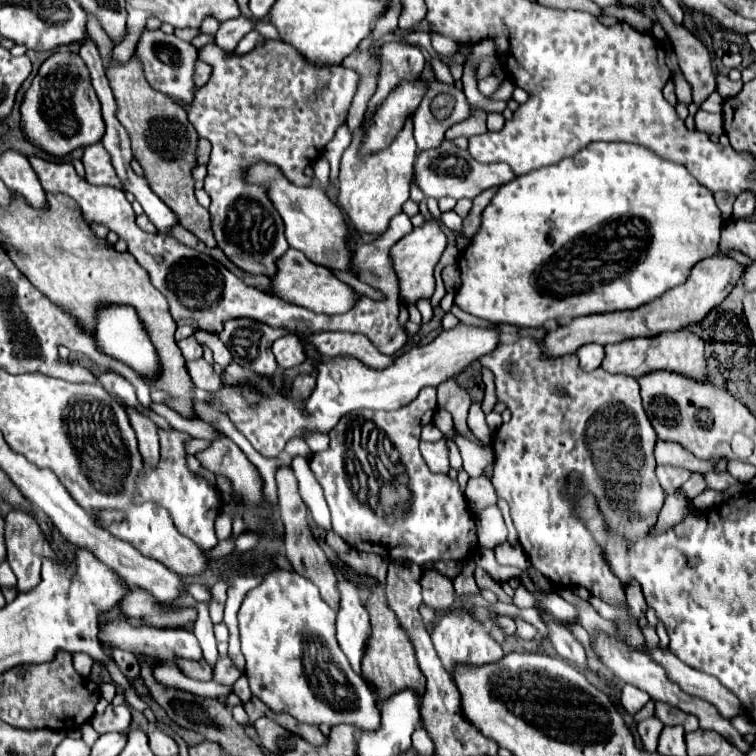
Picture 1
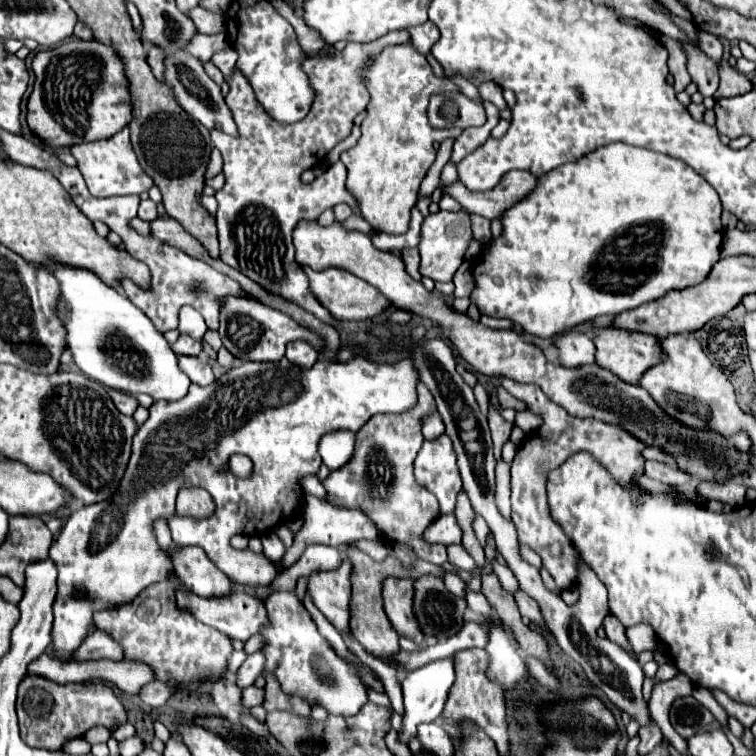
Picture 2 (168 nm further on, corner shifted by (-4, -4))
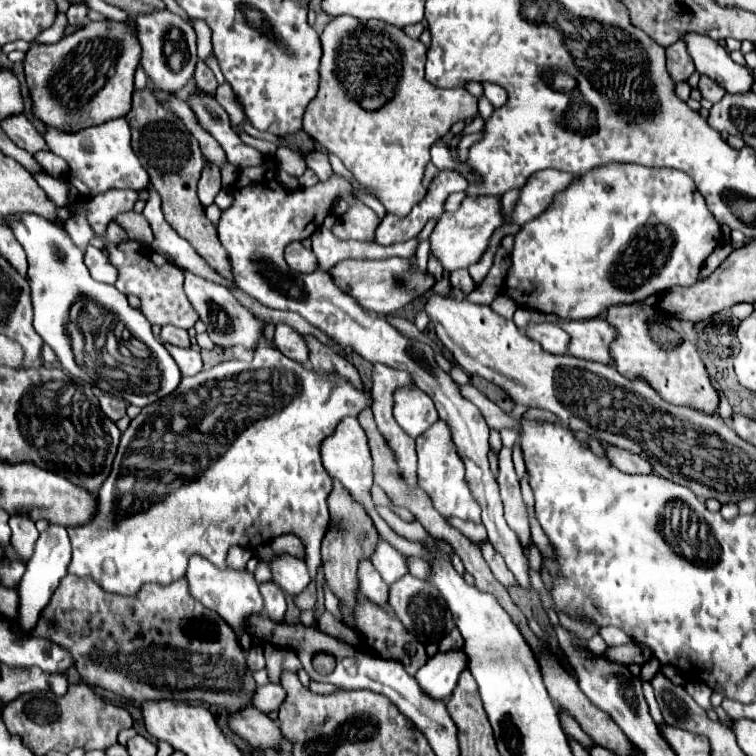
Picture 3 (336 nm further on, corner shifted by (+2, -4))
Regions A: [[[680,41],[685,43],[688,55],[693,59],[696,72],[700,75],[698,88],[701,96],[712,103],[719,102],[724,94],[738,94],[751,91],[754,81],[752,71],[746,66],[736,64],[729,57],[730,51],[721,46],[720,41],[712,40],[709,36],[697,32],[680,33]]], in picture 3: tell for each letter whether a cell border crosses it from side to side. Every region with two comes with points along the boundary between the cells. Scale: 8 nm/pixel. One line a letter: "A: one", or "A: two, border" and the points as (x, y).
A: two, border (700, 75), (709, 75), (726, 92)

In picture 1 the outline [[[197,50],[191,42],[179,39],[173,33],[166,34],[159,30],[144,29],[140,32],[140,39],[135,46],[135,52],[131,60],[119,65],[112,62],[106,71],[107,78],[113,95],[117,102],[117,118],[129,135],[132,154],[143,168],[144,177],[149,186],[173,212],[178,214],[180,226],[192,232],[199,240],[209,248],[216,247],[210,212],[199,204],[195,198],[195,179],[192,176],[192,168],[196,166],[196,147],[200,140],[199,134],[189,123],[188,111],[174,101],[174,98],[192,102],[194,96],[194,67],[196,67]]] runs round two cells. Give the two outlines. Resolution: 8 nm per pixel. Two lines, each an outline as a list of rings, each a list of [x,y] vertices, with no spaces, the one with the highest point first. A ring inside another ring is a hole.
[[[144,29],[140,32],[140,39],[135,46],[133,57],[142,64],[145,79],[152,88],[172,98],[192,102],[194,96],[194,67],[196,67],[197,50],[191,42],[179,39],[173,33],[166,34],[159,30]]]
[[[132,57],[131,60],[122,65],[112,62],[106,71],[106,75],[117,102],[117,118],[127,131],[127,135],[129,135],[132,154],[134,158],[139,161],[138,163],[141,168],[143,168],[143,172],[145,172],[144,177],[149,183],[151,190],[153,190],[173,212],[178,214],[180,226],[192,232],[199,240],[202,240],[207,247],[216,247],[210,212],[208,212],[208,209],[204,208],[202,204],[199,204],[199,201],[195,198],[195,179],[191,171],[192,168],[196,166],[196,147],[200,137],[197,131],[195,131],[195,128],[189,123],[188,111],[177,104],[174,98],[158,92],[149,85],[149,82],[145,79],[142,64],[140,64],[140,61],[138,61],[136,57]]]

